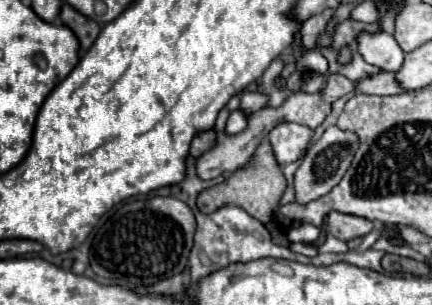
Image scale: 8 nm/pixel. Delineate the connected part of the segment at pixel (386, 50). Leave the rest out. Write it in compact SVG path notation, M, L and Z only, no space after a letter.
M383 29L373 33L361 31L357 35L357 49L367 63L379 67L381 71L391 71L391 73L395 73L401 67L405 57L395 37Z

